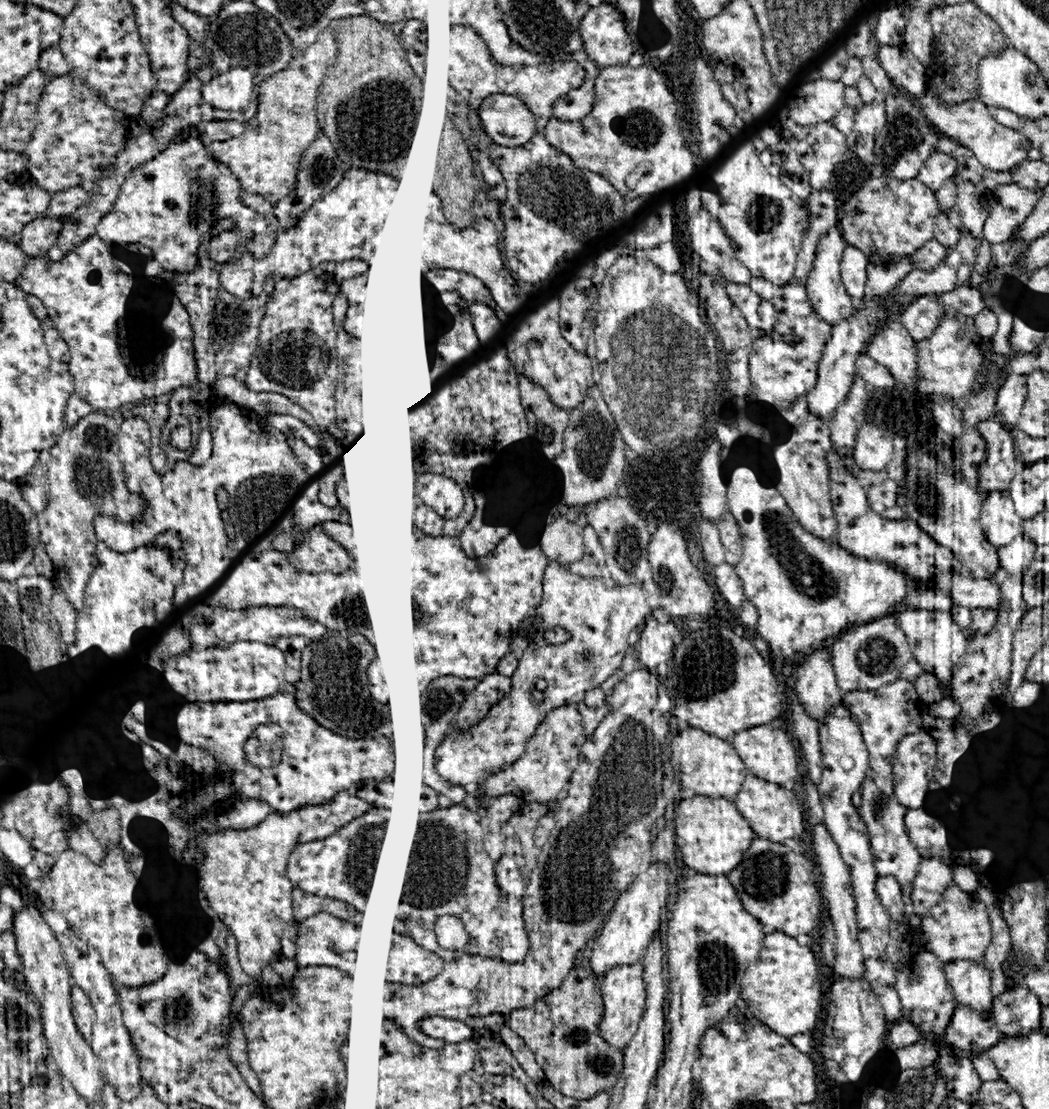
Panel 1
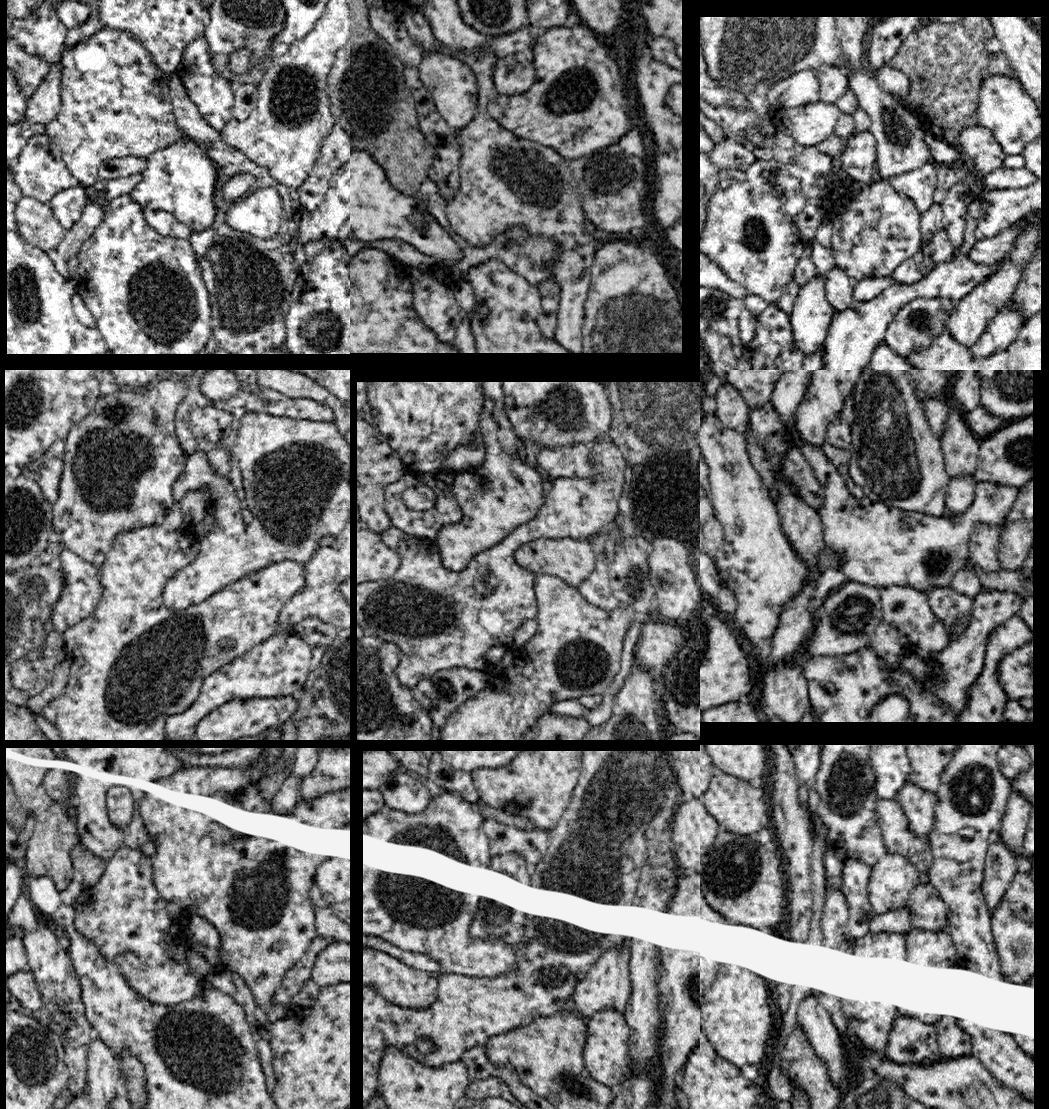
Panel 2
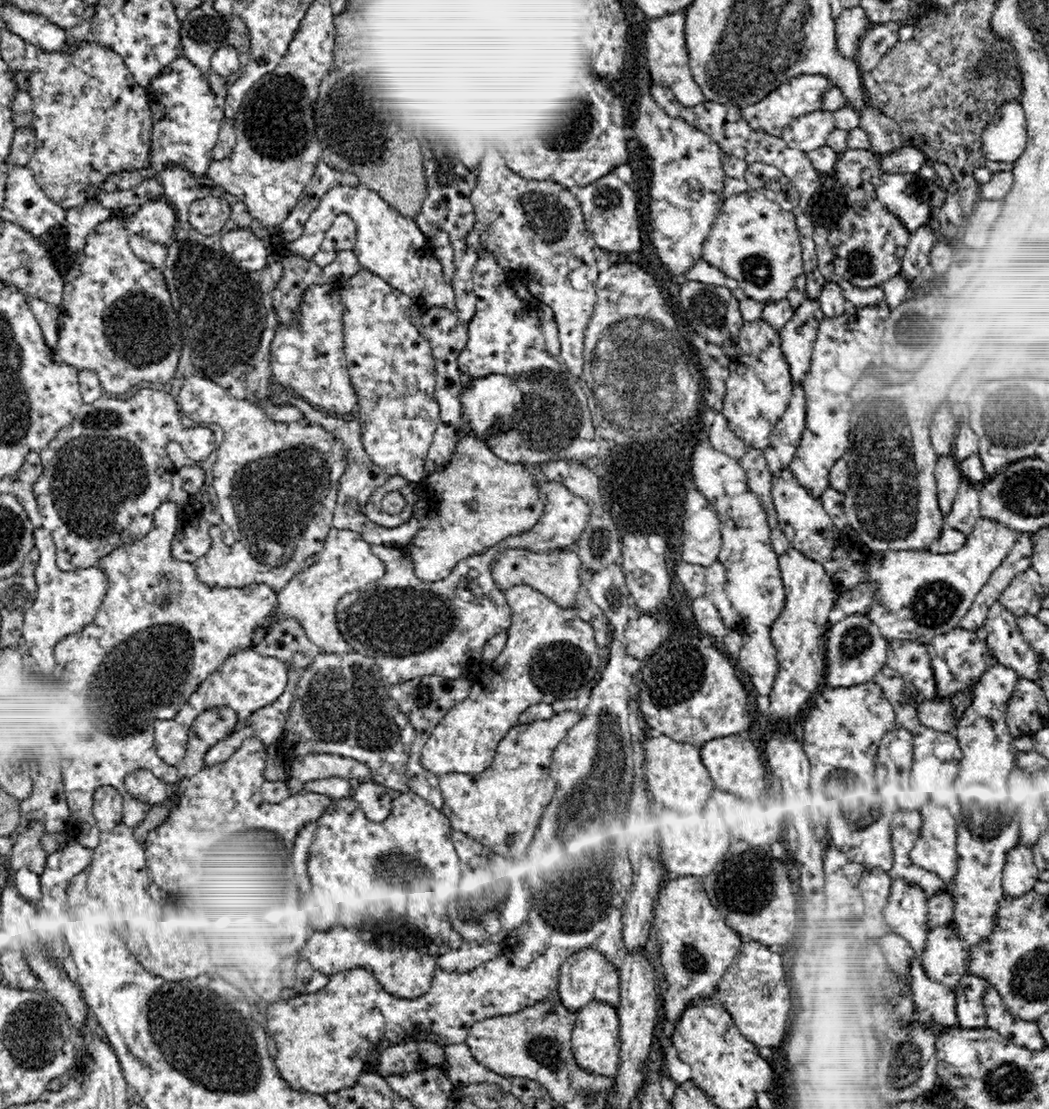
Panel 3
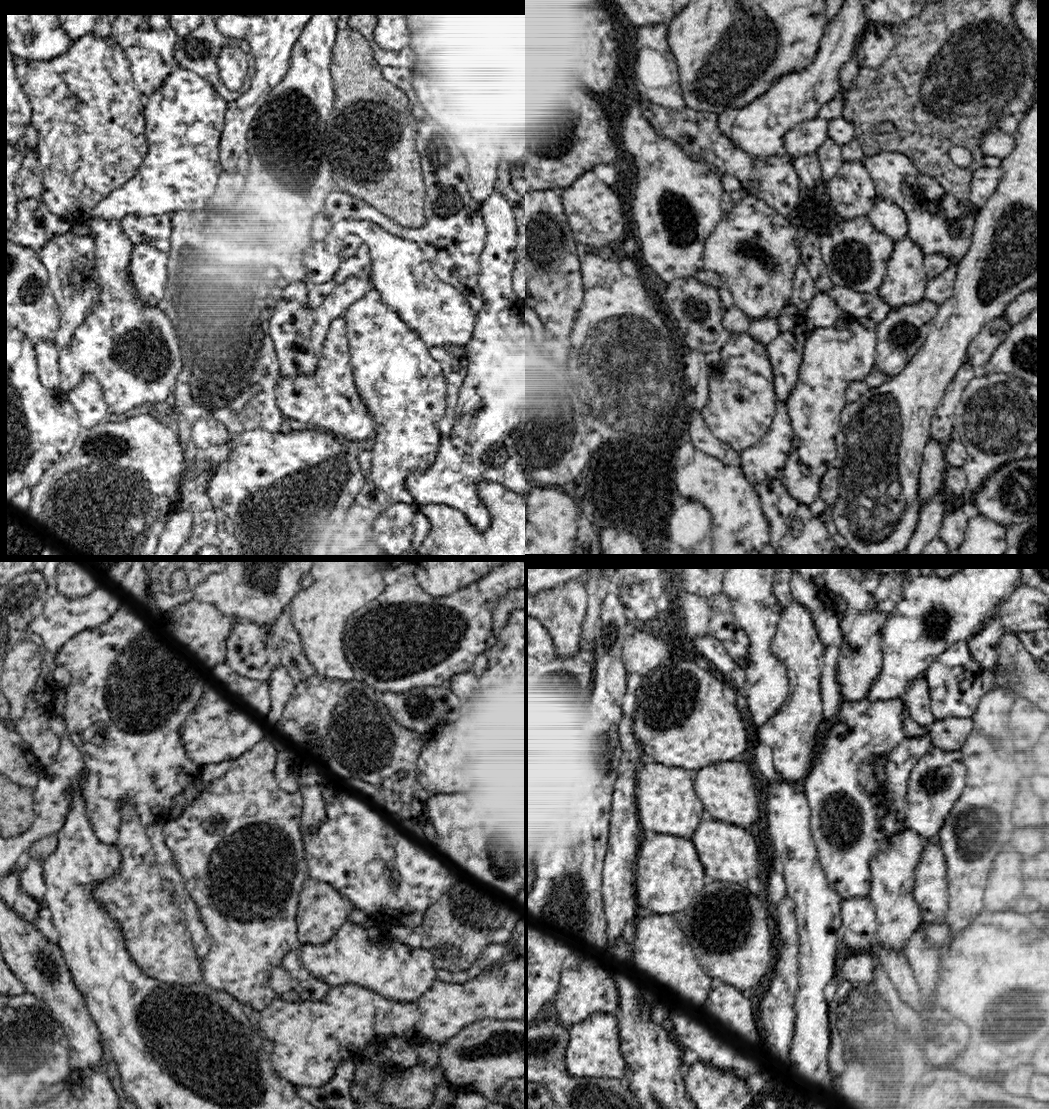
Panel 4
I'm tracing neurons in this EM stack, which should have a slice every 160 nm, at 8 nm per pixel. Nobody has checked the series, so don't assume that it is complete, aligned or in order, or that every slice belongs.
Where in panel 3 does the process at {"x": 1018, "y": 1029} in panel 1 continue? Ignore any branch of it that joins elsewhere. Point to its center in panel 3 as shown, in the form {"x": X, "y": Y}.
{"x": 970, "y": 1010}

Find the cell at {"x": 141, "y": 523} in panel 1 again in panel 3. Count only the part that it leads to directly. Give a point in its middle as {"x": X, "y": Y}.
{"x": 277, "y": 484}

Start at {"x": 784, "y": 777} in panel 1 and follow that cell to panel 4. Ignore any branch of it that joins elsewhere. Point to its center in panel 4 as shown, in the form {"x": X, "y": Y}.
{"x": 728, "y": 791}

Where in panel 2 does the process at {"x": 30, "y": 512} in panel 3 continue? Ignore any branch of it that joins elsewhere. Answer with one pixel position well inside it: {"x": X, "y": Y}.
{"x": 48, "y": 471}

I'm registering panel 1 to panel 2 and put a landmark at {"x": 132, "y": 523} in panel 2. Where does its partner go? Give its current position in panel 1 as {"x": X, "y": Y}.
{"x": 118, "y": 541}

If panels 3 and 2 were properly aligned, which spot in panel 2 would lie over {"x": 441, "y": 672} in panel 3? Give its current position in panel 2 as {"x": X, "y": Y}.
{"x": 460, "y": 662}

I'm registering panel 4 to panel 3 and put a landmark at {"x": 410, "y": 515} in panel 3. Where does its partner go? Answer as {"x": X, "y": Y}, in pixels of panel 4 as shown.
{"x": 417, "y": 539}

